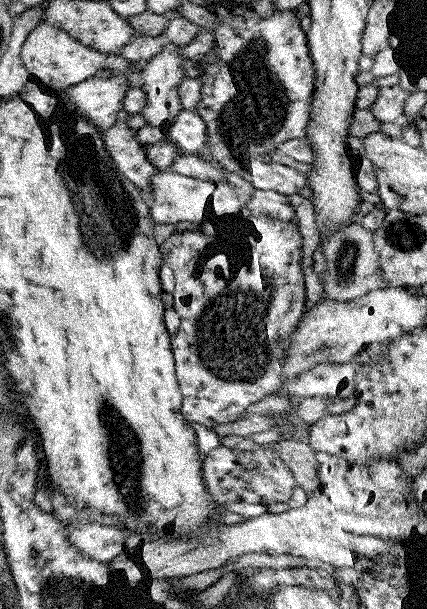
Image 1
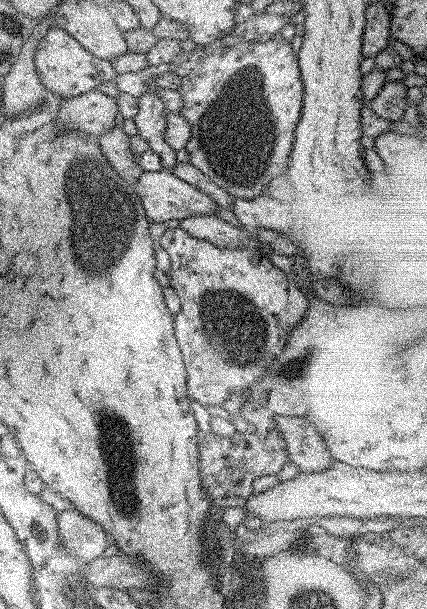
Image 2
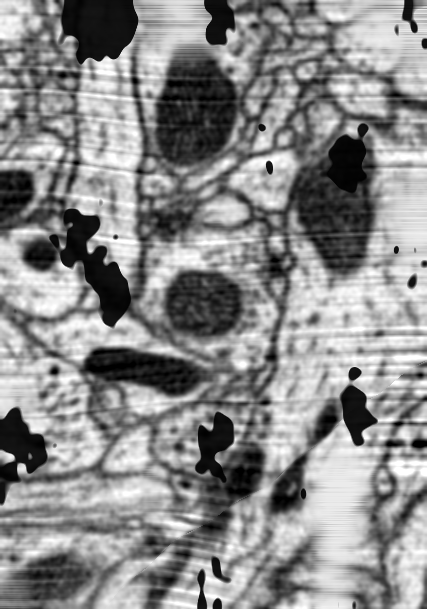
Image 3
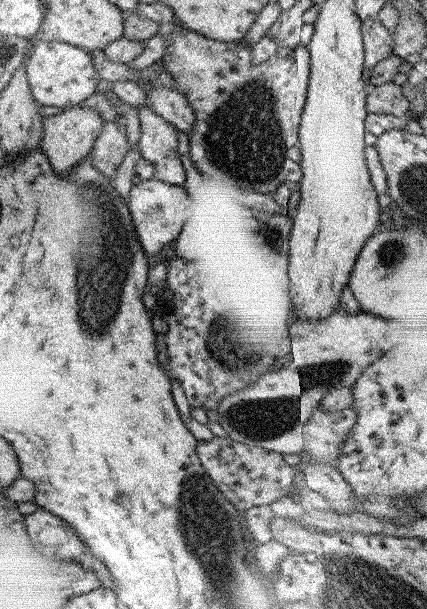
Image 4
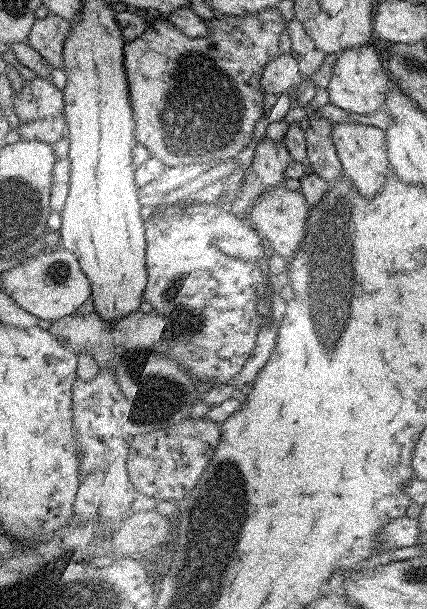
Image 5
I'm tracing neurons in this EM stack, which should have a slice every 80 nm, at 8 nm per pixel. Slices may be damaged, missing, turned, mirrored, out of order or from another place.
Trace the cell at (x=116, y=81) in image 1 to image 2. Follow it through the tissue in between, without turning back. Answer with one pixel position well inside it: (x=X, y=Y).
(x=95, y=113)

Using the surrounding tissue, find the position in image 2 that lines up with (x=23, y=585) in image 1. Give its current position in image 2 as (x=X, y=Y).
(x=31, y=567)

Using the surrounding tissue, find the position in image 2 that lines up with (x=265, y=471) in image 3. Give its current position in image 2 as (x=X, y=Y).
(x=173, y=498)

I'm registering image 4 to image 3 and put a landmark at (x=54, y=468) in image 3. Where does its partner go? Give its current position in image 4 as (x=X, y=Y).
(x=378, y=475)

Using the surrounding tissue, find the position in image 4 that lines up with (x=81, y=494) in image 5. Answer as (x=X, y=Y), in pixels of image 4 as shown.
(x=351, y=501)

